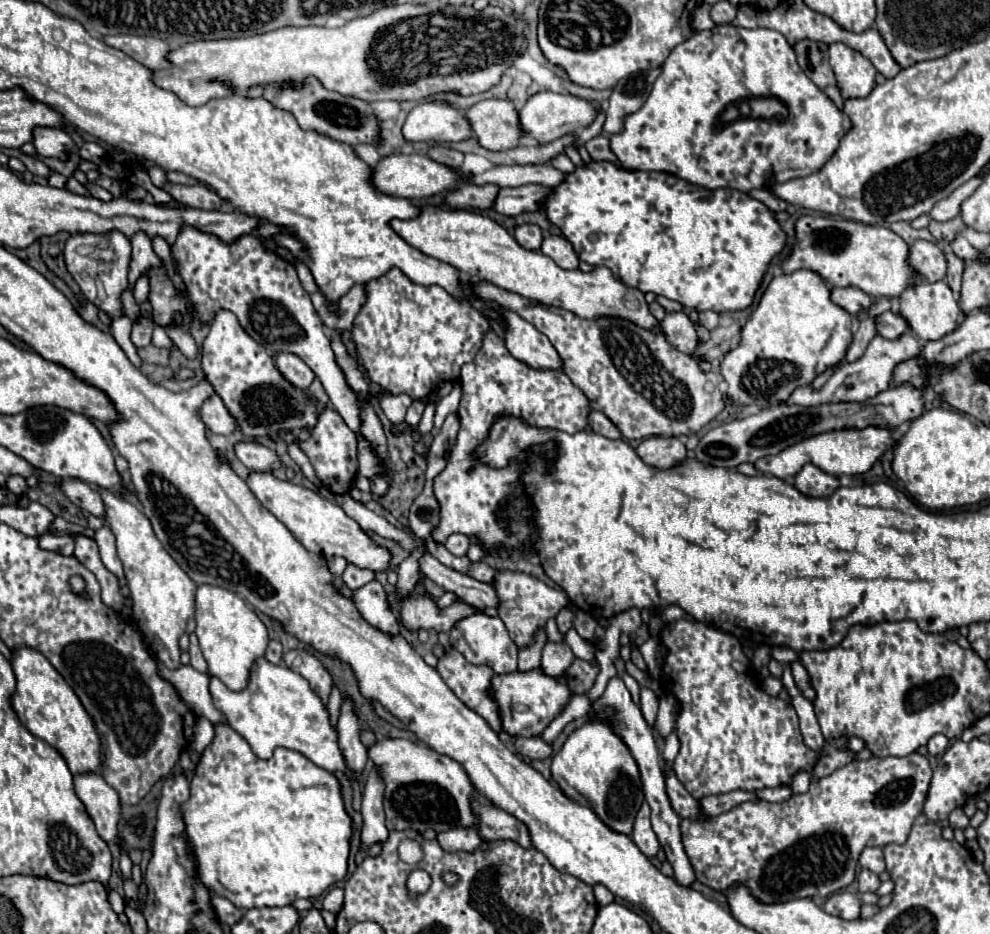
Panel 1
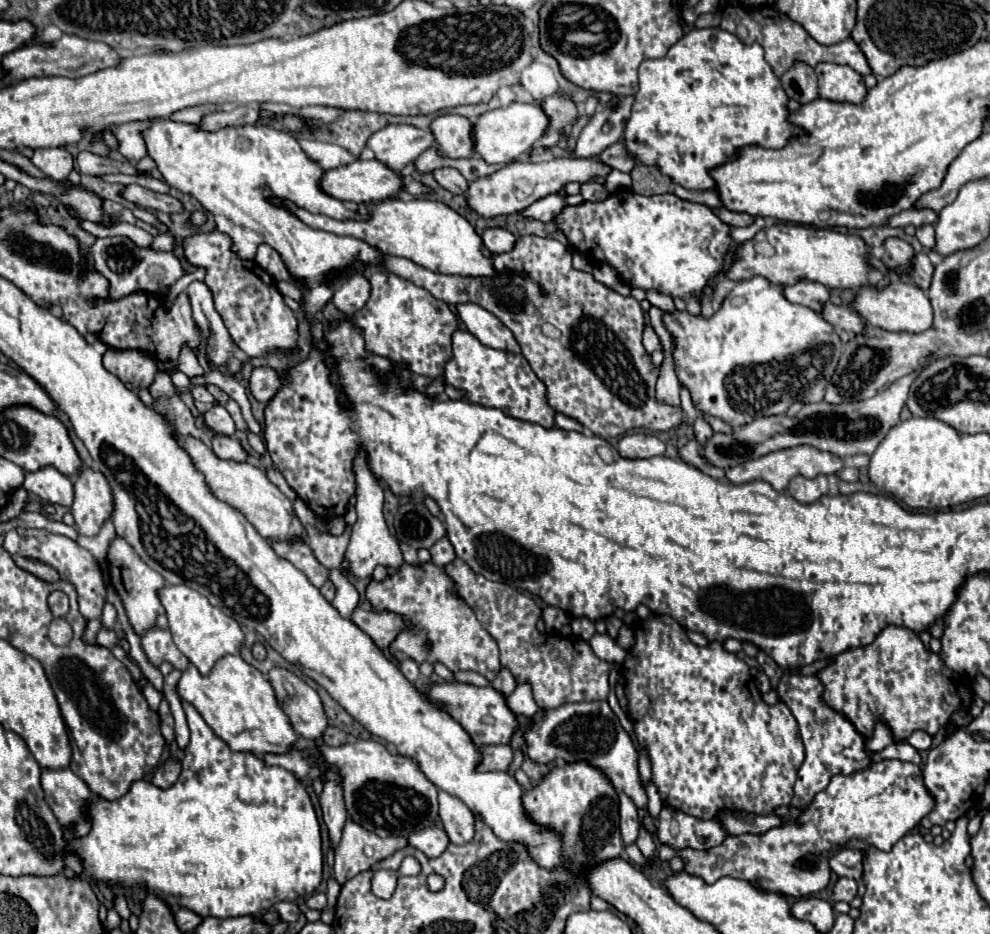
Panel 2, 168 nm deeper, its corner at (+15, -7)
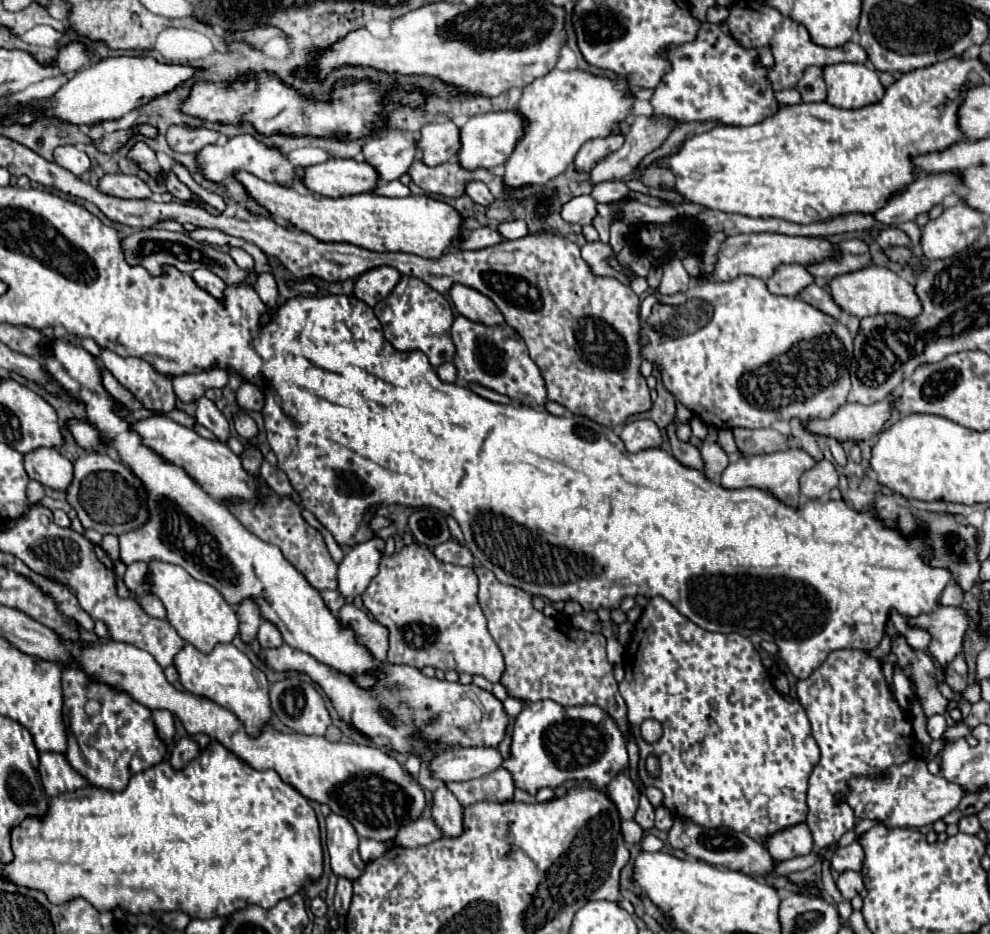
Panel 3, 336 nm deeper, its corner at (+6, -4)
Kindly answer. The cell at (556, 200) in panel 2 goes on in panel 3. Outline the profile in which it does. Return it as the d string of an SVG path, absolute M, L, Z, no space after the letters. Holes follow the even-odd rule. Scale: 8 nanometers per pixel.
M579 195L569 199L565 205L561 205L561 217L567 223L577 223L577 225L589 225L595 217L595 199L591 195Z

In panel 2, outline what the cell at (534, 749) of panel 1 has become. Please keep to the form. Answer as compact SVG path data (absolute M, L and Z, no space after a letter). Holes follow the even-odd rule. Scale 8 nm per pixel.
M508 744L484 746L480 748L480 754L482 754L482 760L476 766L478 772L502 772L502 770L508 770L512 762L512 748Z

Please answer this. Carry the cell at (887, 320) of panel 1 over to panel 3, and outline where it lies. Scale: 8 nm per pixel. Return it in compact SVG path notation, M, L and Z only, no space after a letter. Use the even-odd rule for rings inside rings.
M809 285L809 287L805 287L799 297L801 297L803 301L807 301L809 305L817 307L819 311L835 317L835 319L839 319L839 317L843 315L843 309L833 301L831 293L825 291L825 289L821 289L819 285Z

